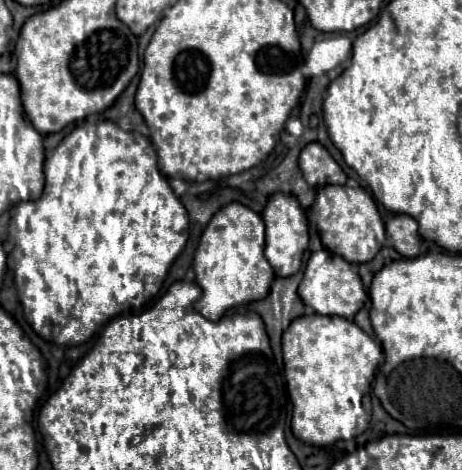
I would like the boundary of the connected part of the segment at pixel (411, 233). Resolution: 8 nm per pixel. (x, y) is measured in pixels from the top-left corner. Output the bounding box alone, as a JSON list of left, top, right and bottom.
[387,215,421,257]

